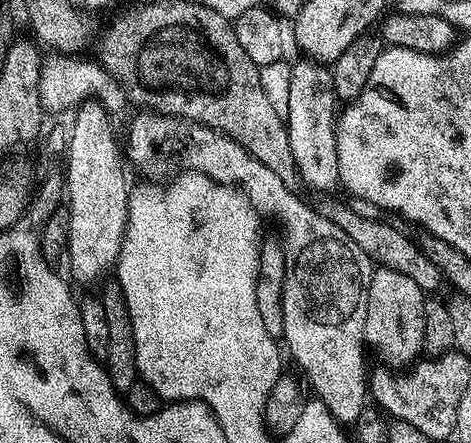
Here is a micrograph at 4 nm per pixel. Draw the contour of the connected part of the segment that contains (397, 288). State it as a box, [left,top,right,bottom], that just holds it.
[365,267,427,367]

